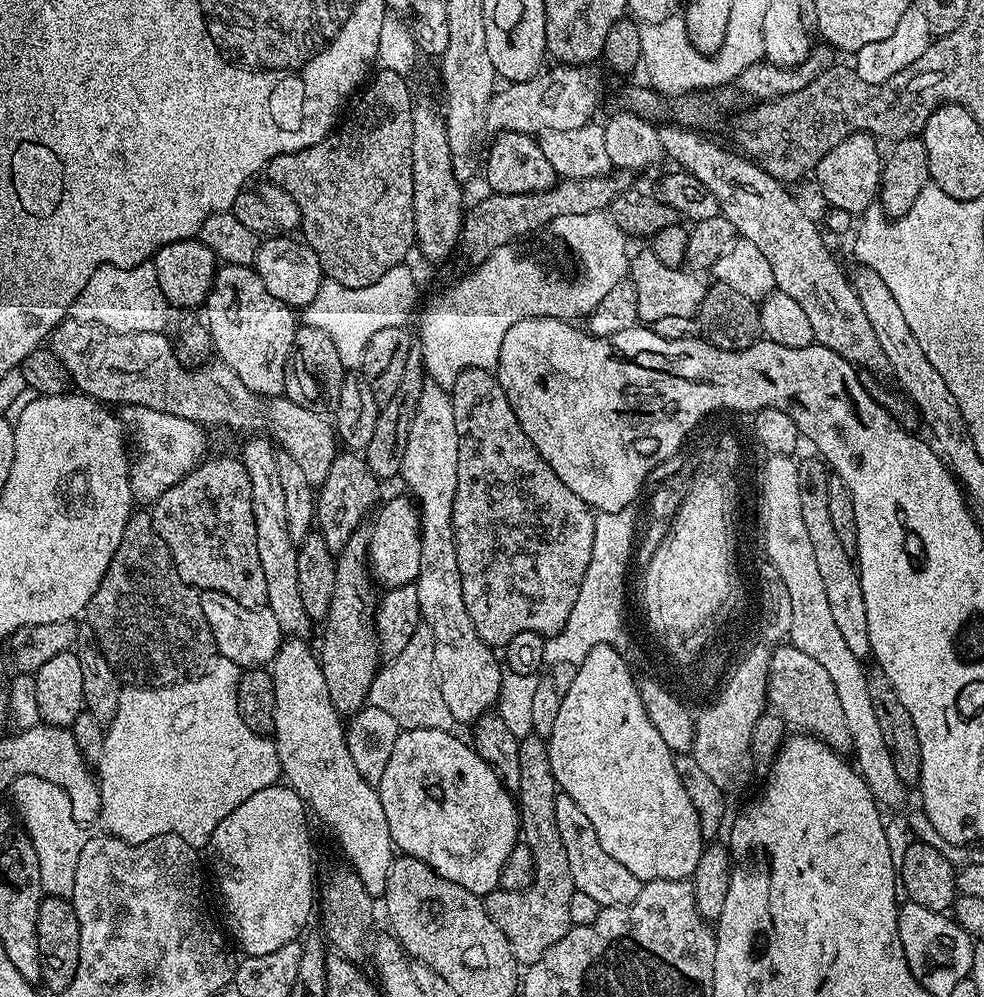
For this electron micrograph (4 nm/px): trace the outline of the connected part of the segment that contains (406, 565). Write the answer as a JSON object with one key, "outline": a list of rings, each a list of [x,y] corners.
{"outline":[[[411,495],[385,499],[375,513],[376,521],[368,536],[368,567],[370,576],[381,589],[387,590],[415,584],[422,566],[422,538],[420,537],[420,509]]]}

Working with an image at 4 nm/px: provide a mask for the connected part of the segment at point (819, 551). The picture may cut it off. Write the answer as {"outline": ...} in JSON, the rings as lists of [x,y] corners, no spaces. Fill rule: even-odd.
{"outline":[[[823,459],[799,461],[800,493],[802,494],[802,523],[810,537],[814,549],[814,559],[818,561],[818,571],[822,577],[826,599],[830,605],[834,623],[847,648],[861,662],[867,661],[872,654],[870,630],[866,626],[866,602],[862,598],[860,570],[854,563],[854,557],[846,554],[838,534],[834,534],[834,522],[830,522],[830,502],[828,501],[828,478],[830,469]]]}

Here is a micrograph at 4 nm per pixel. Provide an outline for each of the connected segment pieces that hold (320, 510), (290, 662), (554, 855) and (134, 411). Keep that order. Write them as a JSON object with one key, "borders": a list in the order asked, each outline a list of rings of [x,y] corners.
{"borders":[[[[340,450],[331,459],[329,473],[326,474],[325,480],[321,482],[316,492],[314,524],[333,554],[341,552],[346,542],[356,532],[361,531],[360,523],[363,522],[364,515],[368,511],[371,513],[381,499],[380,488],[382,488],[381,481],[377,480],[376,475],[368,469],[368,463],[364,461],[363,455],[351,450]]],[[[300,638],[285,639],[270,665],[274,682],[271,735],[276,742],[280,770],[287,787],[302,797],[311,815],[332,828],[344,851],[343,859],[356,871],[362,886],[366,886],[373,898],[380,898],[394,859],[386,810],[382,810],[379,791],[358,774],[354,758],[350,758],[345,721],[330,702],[317,653],[304,643]]],[[[527,736],[518,746],[518,807],[520,809],[520,831],[523,843],[527,844],[534,858],[534,878],[529,888],[520,892],[495,891],[483,897],[490,918],[506,934],[510,950],[517,965],[527,966],[538,962],[554,942],[558,942],[573,928],[570,918],[570,898],[576,893],[576,883],[570,874],[570,858],[566,858],[566,846],[562,846],[562,837],[558,835],[558,826],[554,818],[556,801],[556,779],[550,770],[548,745],[545,737]]],[[[130,405],[123,409],[122,419],[130,429],[130,463],[128,481],[133,501],[140,506],[156,503],[170,486],[174,486],[186,474],[195,470],[196,465],[205,459],[205,429],[194,421],[178,418],[159,410]]]]}

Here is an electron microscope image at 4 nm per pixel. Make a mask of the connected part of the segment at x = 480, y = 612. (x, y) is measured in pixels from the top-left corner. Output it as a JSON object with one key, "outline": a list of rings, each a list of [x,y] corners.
{"outline":[[[467,368],[452,384],[450,389],[452,409],[454,410],[454,426],[458,429],[458,490],[454,494],[454,510],[452,525],[456,539],[458,554],[458,570],[462,578],[462,598],[466,602],[466,614],[470,614],[470,622],[474,622],[474,630],[478,630],[478,638],[486,642],[493,650],[503,649],[504,645],[514,638],[514,634],[537,632],[545,638],[554,636],[566,626],[570,610],[574,607],[579,587],[582,586],[583,575],[590,564],[591,550],[594,547],[595,515],[593,509],[538,454],[534,442],[526,438],[510,402],[506,398],[506,390],[502,390],[499,380],[487,368]]]}

